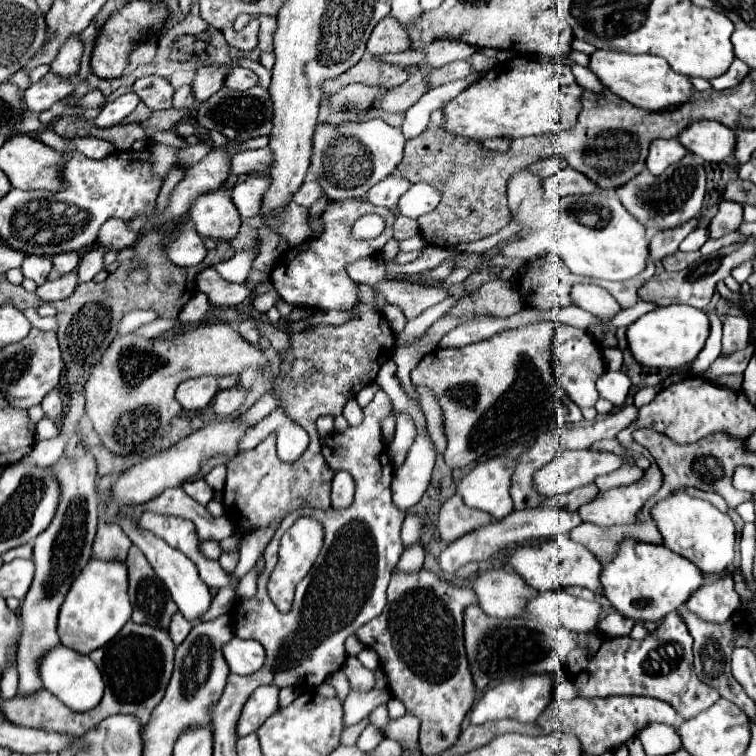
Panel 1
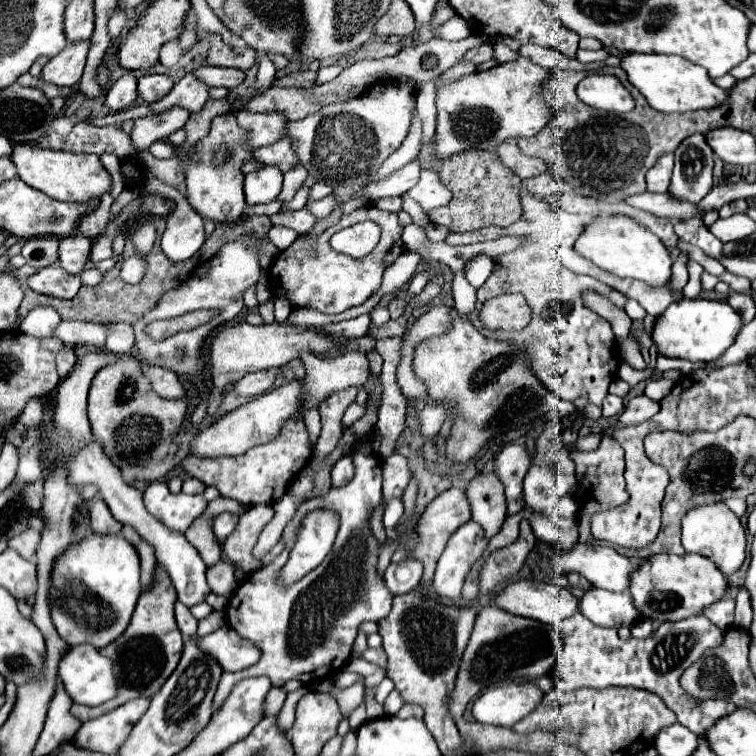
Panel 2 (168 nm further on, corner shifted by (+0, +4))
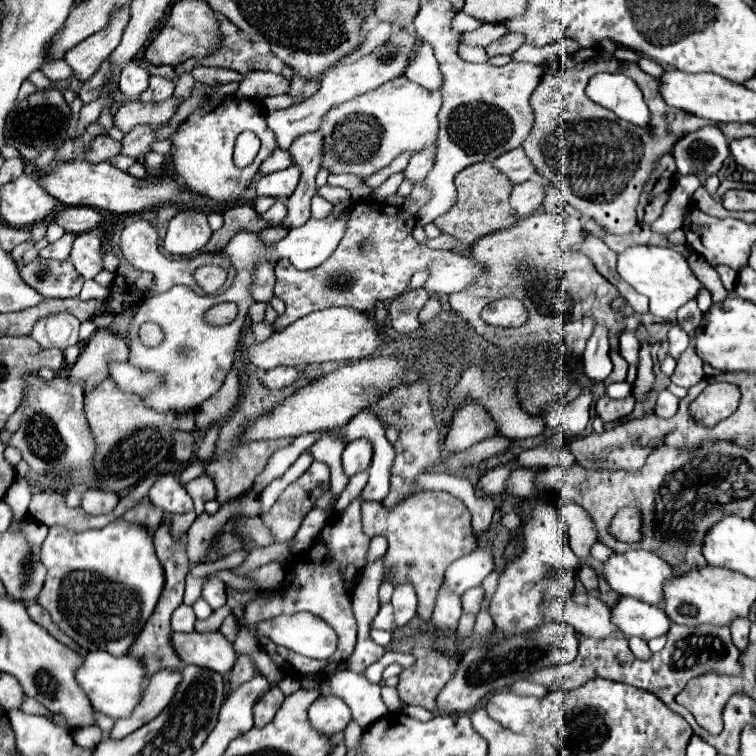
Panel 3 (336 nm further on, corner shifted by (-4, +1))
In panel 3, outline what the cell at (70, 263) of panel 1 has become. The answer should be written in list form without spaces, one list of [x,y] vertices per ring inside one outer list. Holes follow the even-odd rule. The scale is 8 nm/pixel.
[[[84,232],[76,236],[70,262],[74,264],[78,274],[82,274],[84,278],[94,278],[104,268],[102,256],[104,256],[102,238],[96,232]]]

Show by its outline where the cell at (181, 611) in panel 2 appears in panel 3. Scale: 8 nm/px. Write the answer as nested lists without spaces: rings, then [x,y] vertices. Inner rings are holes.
[[[180,606],[174,614],[172,614],[172,630],[174,632],[194,632],[194,610],[190,606]]]

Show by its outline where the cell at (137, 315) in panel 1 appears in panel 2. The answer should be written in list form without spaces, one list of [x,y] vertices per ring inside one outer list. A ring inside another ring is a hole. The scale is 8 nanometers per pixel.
[[[62,321],[56,327],[56,337],[62,339],[66,345],[94,345],[104,347],[106,335],[110,325],[94,325],[94,323],[78,323],[78,321]]]

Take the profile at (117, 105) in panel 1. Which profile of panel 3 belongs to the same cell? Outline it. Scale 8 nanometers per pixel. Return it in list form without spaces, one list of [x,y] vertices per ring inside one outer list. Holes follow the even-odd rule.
[[[138,60],[128,62],[120,76],[120,92],[126,94],[126,98],[130,100],[138,98],[144,92],[144,88],[148,88],[148,76],[148,70]]]

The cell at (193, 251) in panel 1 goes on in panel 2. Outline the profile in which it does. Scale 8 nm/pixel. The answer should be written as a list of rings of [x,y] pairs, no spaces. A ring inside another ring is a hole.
[[[180,197],[174,205],[174,211],[166,219],[162,251],[170,261],[186,261],[202,247],[204,241],[204,219],[184,197]]]

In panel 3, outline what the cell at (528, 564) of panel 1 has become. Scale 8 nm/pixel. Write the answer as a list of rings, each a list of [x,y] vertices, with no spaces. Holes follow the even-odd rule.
[[[628,550],[624,554],[612,554],[610,560],[604,562],[602,574],[606,576],[608,584],[618,594],[640,598],[642,602],[648,602],[654,606],[662,604],[662,600],[664,600],[664,584],[668,584],[672,578],[678,578],[678,572],[672,570],[672,566],[668,566],[668,562],[664,562],[660,556],[646,552],[646,550]]]

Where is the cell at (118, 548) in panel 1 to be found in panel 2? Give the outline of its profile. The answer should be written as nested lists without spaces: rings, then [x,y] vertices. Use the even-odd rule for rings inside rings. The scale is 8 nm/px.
[[[100,499],[90,505],[90,519],[92,519],[92,531],[96,535],[118,535],[122,531],[122,523],[118,523],[112,517],[106,503]]]

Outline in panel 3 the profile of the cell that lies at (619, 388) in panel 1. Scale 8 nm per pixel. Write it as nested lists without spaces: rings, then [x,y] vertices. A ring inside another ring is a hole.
[[[618,382],[618,384],[608,384],[606,386],[606,396],[608,398],[624,398],[632,394],[632,386],[628,382]]]

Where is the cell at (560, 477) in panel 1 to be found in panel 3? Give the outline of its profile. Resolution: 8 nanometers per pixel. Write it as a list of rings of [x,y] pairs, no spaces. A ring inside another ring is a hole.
[[[552,504],[538,506],[532,514],[532,520],[522,528],[522,552],[518,554],[518,558],[510,560],[506,564],[506,568],[500,572],[498,588],[496,588],[494,596],[490,598],[488,612],[496,624],[496,630],[502,636],[512,636],[512,634],[522,634],[522,632],[528,632],[528,630],[534,630],[534,628],[546,624],[544,604],[550,602],[552,596],[570,598],[574,594],[574,578],[578,574],[578,568],[580,568],[580,558],[568,546],[568,530],[566,530],[566,524],[562,522],[558,510]]]

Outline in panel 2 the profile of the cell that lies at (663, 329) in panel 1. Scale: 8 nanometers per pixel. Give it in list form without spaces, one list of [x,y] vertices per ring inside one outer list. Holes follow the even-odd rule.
[[[680,299],[674,301],[664,315],[654,319],[652,341],[658,347],[658,353],[664,357],[688,359],[694,363],[706,363],[718,359],[736,339],[740,331],[742,317],[726,303],[708,301],[708,299]]]

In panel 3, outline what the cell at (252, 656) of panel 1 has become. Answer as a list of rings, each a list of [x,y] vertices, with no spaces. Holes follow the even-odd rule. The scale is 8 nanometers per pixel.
[[[174,632],[170,640],[174,652],[184,664],[194,664],[218,674],[226,674],[232,670],[236,662],[236,652],[232,644],[220,632],[212,632],[212,634]]]

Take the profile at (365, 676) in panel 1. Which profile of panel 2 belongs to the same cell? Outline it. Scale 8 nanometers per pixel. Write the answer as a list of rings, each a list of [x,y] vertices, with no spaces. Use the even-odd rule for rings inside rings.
[[[356,681],[348,689],[334,689],[334,697],[342,709],[342,715],[348,717],[350,711],[354,711],[364,701],[364,683]]]

